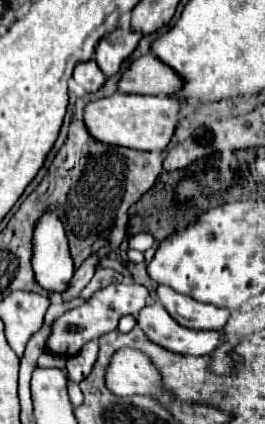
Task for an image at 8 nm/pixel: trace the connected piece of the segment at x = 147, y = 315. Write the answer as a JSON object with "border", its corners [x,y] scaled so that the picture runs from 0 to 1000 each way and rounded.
{"border":[[[581,712],[574,722],[543,722],[521,741],[521,769],[581,811],[702,840],[777,840],[792,835],[830,802],[830,783],[717,783],[672,774],[626,731]]]}

